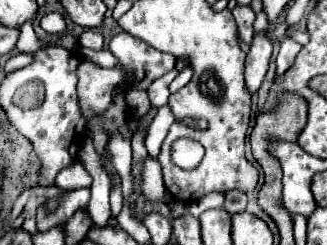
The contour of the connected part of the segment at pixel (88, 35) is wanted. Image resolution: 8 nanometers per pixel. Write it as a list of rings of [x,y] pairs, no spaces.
[[[84,30],[78,38],[78,44],[82,48],[90,48],[90,50],[102,50],[102,34],[96,30]]]

